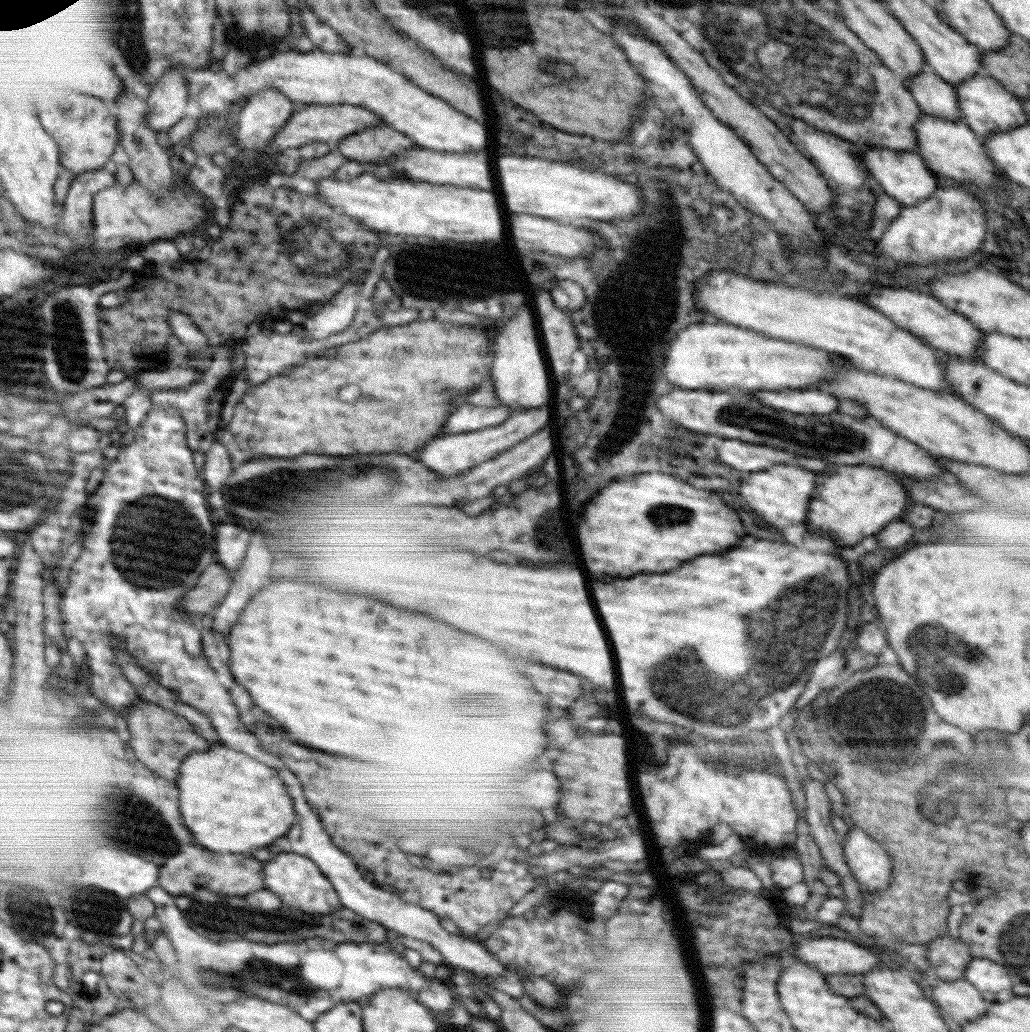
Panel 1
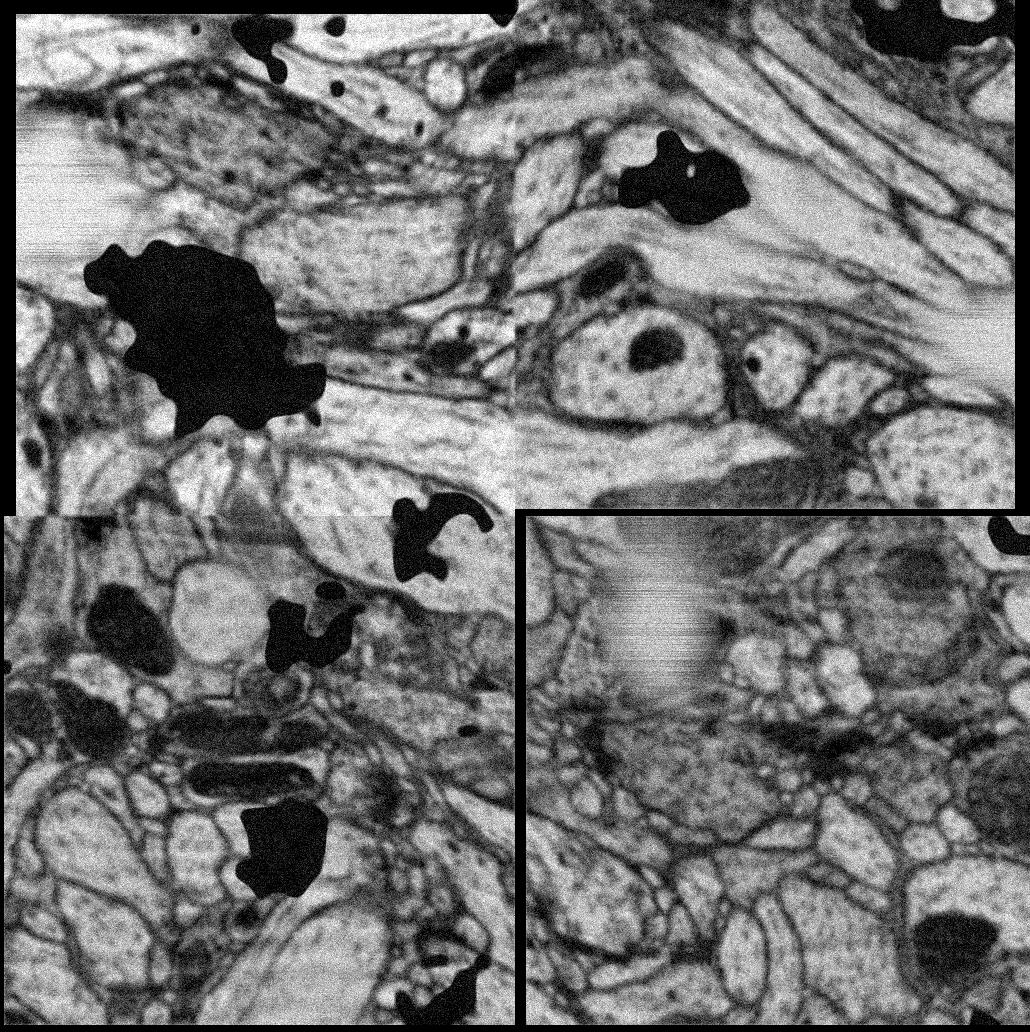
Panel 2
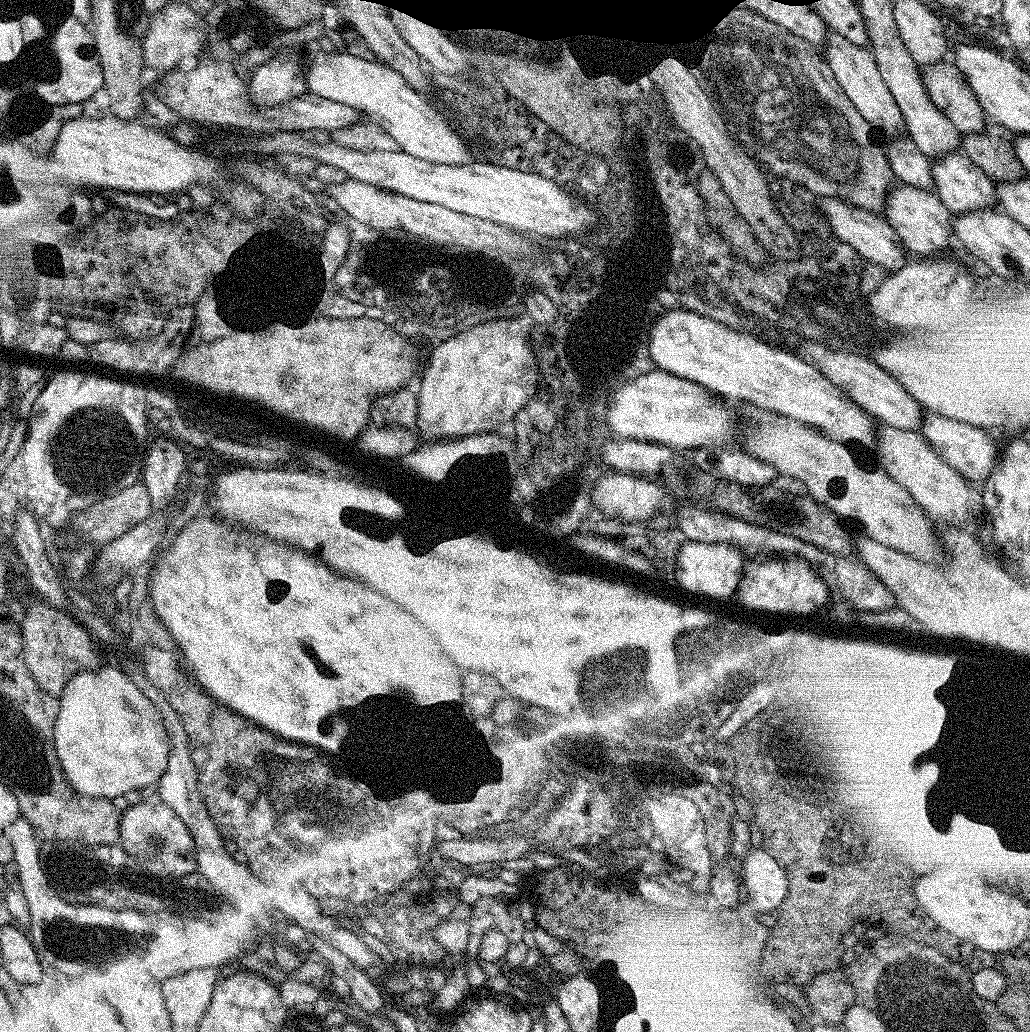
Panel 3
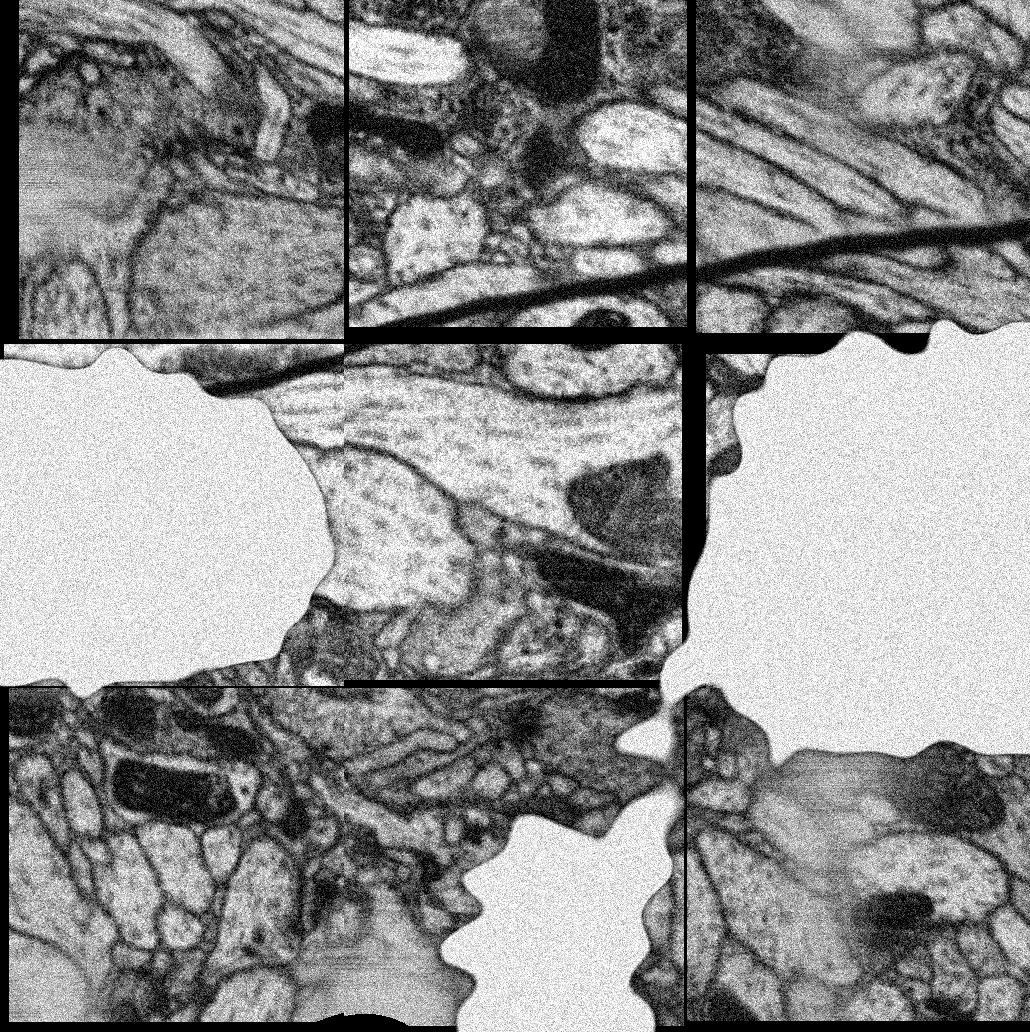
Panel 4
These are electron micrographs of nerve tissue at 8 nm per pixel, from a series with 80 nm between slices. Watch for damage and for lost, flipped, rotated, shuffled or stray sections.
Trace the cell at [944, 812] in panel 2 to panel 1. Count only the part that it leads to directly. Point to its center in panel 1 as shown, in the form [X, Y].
[985, 976]

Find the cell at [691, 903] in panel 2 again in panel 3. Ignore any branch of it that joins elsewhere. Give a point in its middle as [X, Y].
[580, 1000]

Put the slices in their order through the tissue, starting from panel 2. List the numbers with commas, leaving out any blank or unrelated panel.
2, 4, 3, 1

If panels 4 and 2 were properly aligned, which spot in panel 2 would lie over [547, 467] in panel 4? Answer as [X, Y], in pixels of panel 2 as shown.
[582, 490]

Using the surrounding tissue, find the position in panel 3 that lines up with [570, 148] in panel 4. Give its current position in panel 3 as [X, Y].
[625, 335]

